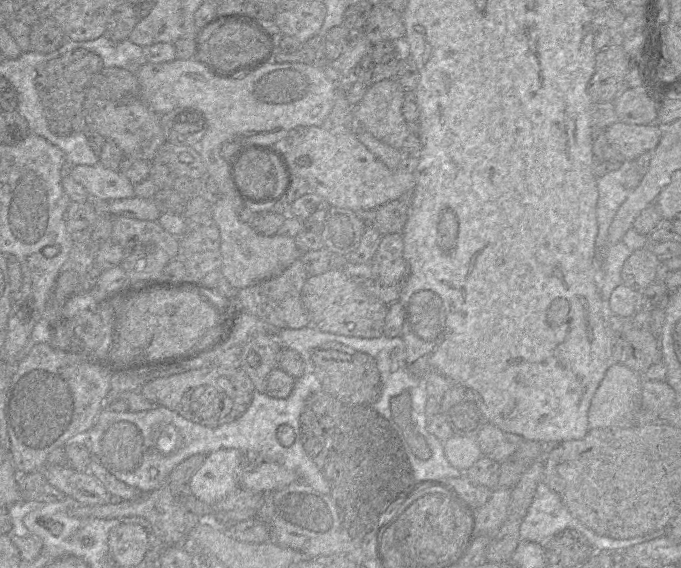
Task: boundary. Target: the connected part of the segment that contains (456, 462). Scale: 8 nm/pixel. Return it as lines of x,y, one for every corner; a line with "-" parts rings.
453,434
443,442
447,460
452,466
466,472
481,456
477,439

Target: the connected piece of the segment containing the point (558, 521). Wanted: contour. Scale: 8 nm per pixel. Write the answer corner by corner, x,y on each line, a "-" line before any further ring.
541,481
520,525
520,540
544,544
568,528
582,533
585,525
580,521
572,522
570,515
560,496

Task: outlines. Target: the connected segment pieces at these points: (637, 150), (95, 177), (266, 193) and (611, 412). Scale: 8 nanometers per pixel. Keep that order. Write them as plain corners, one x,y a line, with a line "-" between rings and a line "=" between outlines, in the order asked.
617,121
605,129
608,143
628,160
646,151
653,151
659,143
662,127
658,124
628,124
=
100,163
72,166
68,173
86,189
90,199
109,201
135,197
134,184
128,178
=
256,149
246,151
235,165
235,180
239,189
253,198
267,198
274,194
275,174
269,155
=
612,363
594,394
588,411
590,429
630,427
638,425
643,376
625,364

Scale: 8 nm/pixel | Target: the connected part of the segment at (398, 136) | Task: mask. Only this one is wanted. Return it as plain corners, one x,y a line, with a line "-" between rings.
385,79
370,85
363,98
353,107
356,124
389,146
402,149
408,134
407,121
402,114
404,95
405,92
394,79

